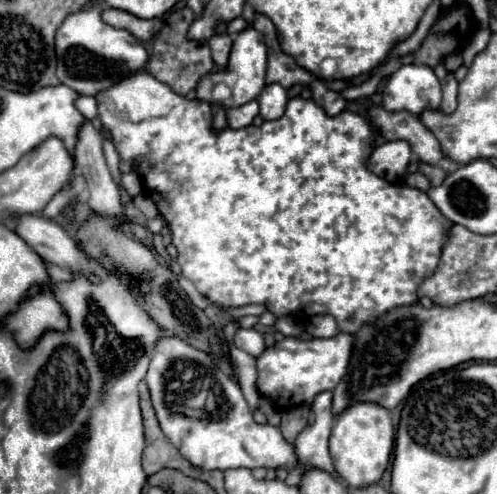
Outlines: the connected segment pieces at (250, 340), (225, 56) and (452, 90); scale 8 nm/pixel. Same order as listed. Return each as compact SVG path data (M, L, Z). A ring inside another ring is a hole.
M237 329L235 347L247 351L251 357L259 357L265 351L265 341L257 329Z
M225 33L225 35L213 35L209 39L209 45L211 45L211 57L213 61L217 63L219 69L225 69L227 67L227 61L229 61L229 53L231 53L231 47L233 47L233 39Z
M449 73L441 85L443 85L443 101L441 101L439 109L449 115L449 113L453 113L457 109L457 85L459 83L455 81L453 73Z

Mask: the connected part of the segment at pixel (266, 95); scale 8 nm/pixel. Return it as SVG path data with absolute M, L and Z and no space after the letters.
M273 83L273 85L267 85L261 91L257 101L259 101L259 107L261 107L259 115L265 121L269 121L269 119L279 119L279 115L283 115L289 97L287 97L287 91L279 83Z

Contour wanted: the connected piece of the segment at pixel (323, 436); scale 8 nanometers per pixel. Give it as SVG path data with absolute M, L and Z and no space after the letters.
M323 391L315 397L313 413L315 423L305 427L295 439L297 455L319 455L319 469L325 469L337 477L329 455L329 437L335 423L335 417L331 413L331 391Z

